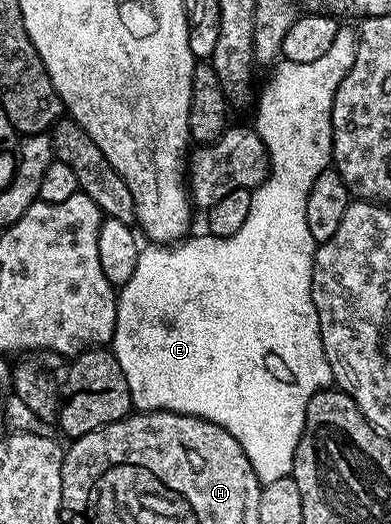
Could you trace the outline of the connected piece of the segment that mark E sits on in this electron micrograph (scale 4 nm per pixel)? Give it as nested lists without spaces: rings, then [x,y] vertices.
[[[343,25],[333,45],[318,61],[274,64],[271,80],[259,95],[259,112],[253,120],[271,158],[271,173],[261,189],[251,191],[245,225],[233,237],[200,233],[174,245],[144,246],[133,277],[117,291],[117,354],[125,381],[129,381],[132,408],[172,411],[219,425],[237,439],[263,485],[290,476],[295,450],[307,423],[309,401],[313,393],[330,388],[333,383],[311,296],[317,244],[313,233],[309,233],[309,221],[305,221],[305,205],[312,182],[333,163],[333,97],[353,65],[356,42],[356,32]]]

